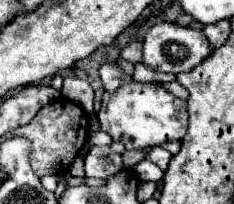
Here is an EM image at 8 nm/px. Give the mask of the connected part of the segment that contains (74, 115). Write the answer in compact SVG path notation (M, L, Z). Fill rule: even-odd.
M57 99L45 105L25 127L21 127L21 137L31 141L29 163L39 177L45 175L59 175L67 173L77 153L83 149L89 133L89 119L87 113L69 99Z

